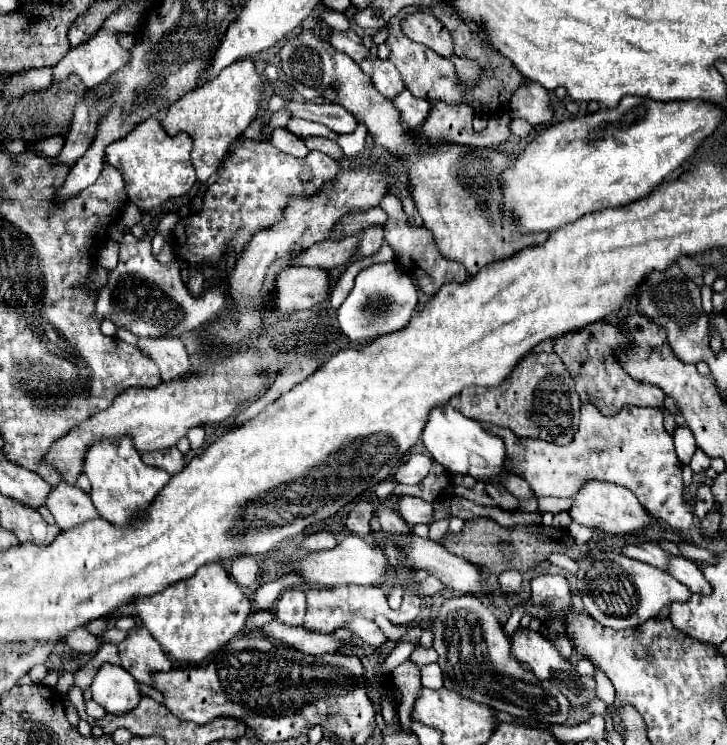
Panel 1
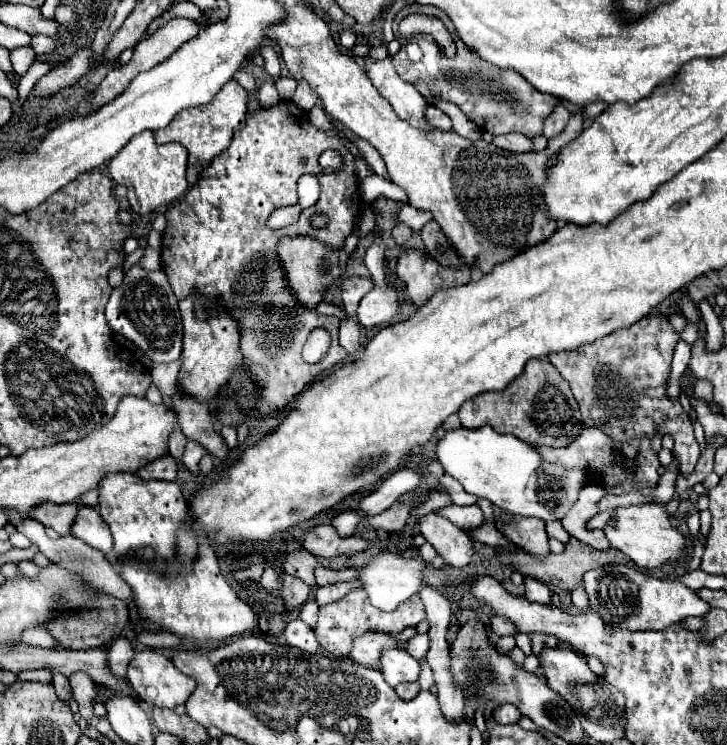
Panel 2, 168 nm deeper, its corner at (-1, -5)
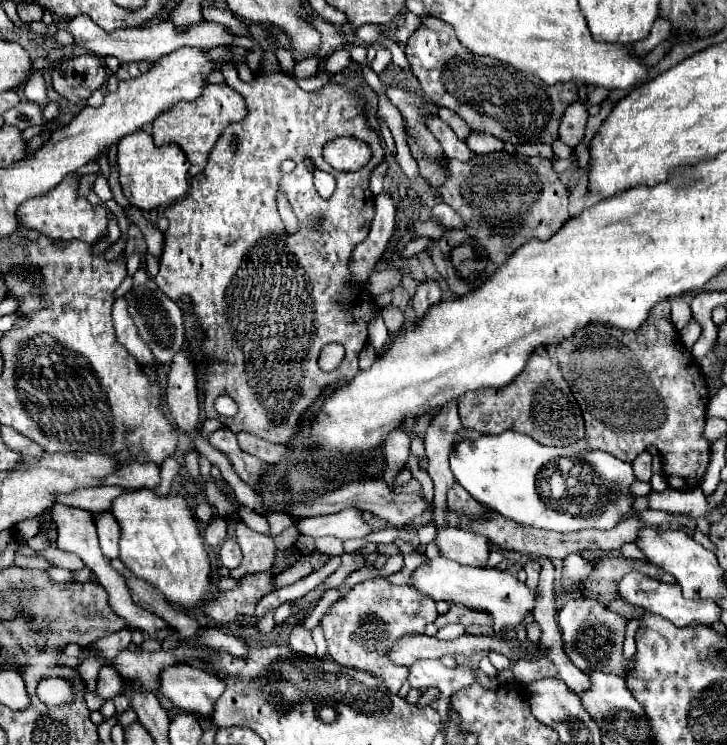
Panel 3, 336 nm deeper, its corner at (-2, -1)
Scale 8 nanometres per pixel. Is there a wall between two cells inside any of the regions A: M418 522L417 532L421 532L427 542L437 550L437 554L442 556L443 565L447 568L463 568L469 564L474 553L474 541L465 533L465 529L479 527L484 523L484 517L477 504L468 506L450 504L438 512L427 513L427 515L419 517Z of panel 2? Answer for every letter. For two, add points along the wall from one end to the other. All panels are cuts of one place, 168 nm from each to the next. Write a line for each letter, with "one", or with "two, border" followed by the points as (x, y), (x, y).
A: two, border (438, 513), (441, 513), (464, 529)

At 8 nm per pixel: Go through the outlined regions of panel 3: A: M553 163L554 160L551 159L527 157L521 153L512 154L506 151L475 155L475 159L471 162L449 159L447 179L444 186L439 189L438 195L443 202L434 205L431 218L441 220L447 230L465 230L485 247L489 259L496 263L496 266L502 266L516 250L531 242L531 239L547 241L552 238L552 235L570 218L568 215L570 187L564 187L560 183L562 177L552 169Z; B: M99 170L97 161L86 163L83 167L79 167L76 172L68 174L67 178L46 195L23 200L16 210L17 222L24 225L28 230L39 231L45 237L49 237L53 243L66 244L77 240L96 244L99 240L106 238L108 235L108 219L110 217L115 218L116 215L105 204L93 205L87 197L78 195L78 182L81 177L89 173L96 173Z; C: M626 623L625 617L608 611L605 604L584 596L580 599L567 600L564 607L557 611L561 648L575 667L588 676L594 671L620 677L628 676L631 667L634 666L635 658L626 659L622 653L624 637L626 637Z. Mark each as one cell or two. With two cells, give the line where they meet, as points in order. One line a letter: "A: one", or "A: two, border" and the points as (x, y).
A: two, border (443, 202), (461, 218), (465, 229)
B: one
C: one

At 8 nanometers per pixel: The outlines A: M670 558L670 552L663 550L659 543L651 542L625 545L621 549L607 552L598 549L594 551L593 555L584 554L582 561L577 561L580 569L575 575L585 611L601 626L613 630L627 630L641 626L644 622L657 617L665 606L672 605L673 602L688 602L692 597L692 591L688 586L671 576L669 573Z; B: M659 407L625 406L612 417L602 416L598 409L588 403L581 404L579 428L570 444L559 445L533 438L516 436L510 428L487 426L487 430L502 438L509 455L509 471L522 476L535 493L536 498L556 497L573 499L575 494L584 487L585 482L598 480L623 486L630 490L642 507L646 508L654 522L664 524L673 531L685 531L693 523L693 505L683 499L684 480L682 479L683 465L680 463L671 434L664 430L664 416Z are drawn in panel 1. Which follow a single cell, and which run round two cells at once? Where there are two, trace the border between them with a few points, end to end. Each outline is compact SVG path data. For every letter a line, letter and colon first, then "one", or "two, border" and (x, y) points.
A: two, border (611, 550), (649, 563), (668, 572)
B: one

